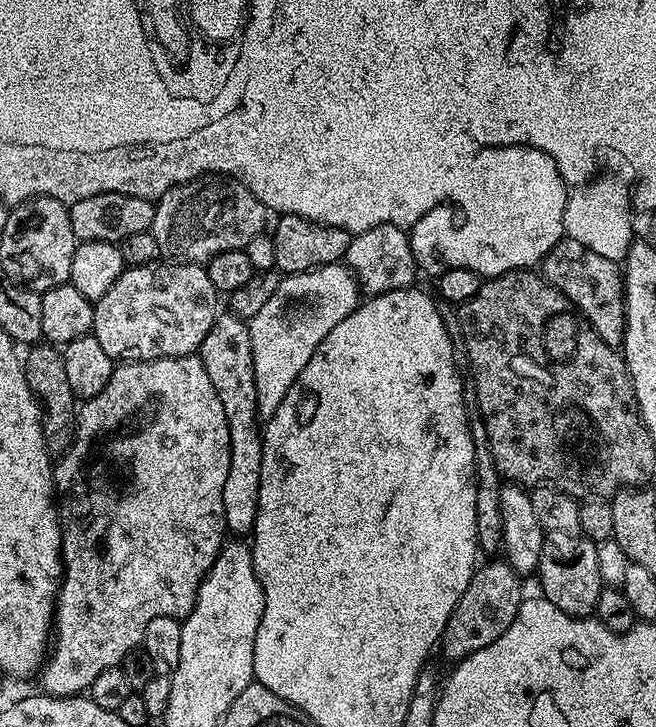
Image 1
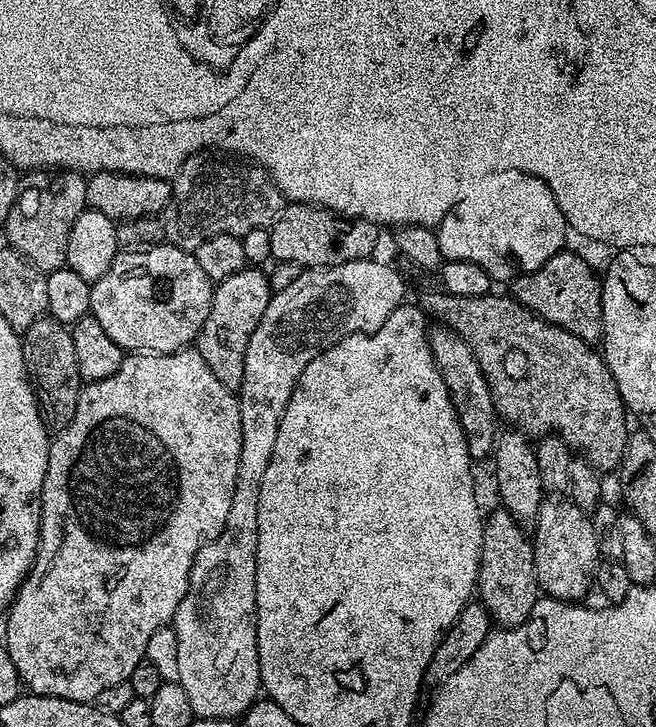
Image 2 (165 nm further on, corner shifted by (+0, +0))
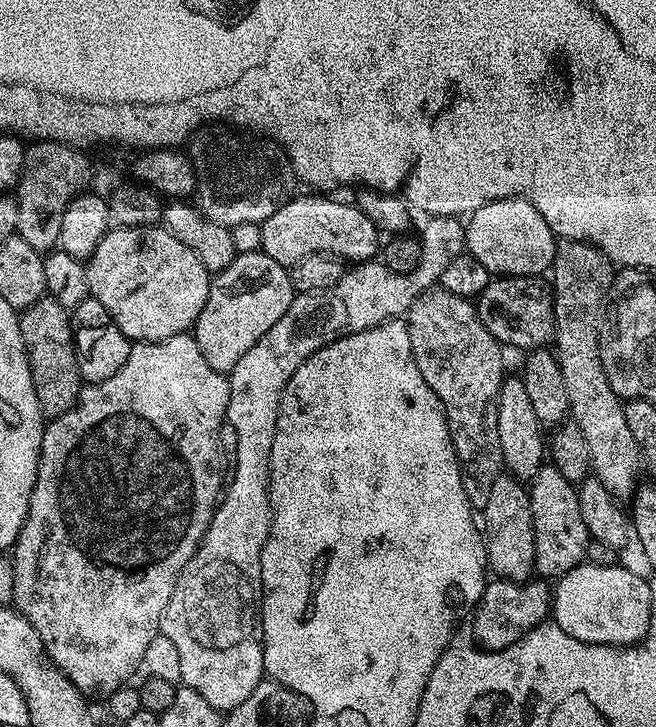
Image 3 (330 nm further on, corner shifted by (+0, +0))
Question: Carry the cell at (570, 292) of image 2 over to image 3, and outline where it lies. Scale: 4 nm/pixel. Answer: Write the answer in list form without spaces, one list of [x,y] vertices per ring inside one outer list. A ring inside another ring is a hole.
[[[502,276],[494,278],[482,290],[480,296],[475,297],[476,313],[480,316],[482,326],[494,334],[494,338],[501,345],[513,344],[516,348],[523,350],[535,350],[551,345],[556,335],[556,323],[554,322],[554,306],[552,305],[552,290],[543,279],[535,276]]]

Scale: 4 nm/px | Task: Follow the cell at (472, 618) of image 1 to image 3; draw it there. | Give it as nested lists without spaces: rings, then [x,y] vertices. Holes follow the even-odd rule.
[[[502,474],[490,489],[490,502],[482,510],[482,535],[486,564],[501,580],[528,582],[536,570],[534,522],[528,497],[529,489],[511,474]]]

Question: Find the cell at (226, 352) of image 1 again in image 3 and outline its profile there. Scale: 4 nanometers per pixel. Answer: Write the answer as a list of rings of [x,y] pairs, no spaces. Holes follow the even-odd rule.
[[[261,250],[242,252],[226,270],[215,273],[208,286],[208,301],[202,306],[194,325],[194,335],[202,350],[202,358],[214,366],[214,370],[228,374],[232,367],[290,310],[293,298],[292,277],[285,265],[274,262]]]

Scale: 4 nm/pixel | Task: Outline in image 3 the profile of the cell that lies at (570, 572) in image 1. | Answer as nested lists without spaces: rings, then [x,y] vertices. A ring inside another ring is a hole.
[[[545,463],[530,482],[530,506],[534,522],[535,575],[559,578],[585,563],[590,537],[586,522],[582,522],[582,510],[578,506],[580,493],[577,485],[570,483],[551,464]]]

